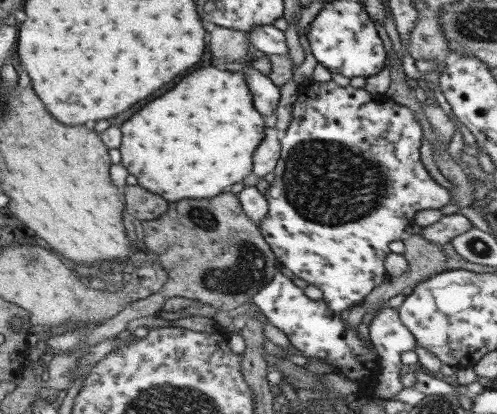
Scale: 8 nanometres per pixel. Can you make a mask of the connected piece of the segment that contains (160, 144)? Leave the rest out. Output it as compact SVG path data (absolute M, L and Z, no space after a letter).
M212 65L206 66L206 68L200 68L192 74L188 74L182 82L178 82L172 90L168 90L166 94L162 94L160 98L152 100L148 106L144 106L138 114L134 114L130 120L126 120L122 124L122 146L120 146L119 152L122 152L121 164L124 165L132 176L138 178L138 184L158 196L162 196L164 200L170 200L170 202L176 202L176 200L184 200L184 198L212 198L224 190L228 190L228 186L232 184L238 184L242 182L250 172L252 172L252 156L254 156L254 150L258 148L260 140L264 138L264 120L262 116L256 112L254 104L252 104L252 94L250 94L245 77L240 72L226 72L223 67L215 67Z

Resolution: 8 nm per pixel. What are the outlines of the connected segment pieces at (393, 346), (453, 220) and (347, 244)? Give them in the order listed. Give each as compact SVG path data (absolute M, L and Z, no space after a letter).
M397 310L379 312L369 324L369 339L382 358L380 386L376 396L394 396L402 392L400 368L402 352L417 346L413 334L402 324Z
M457 212L451 215L444 215L438 222L430 224L430 226L422 227L420 236L432 244L448 244L451 240L465 233L466 230L472 227L471 221L463 214Z
M332 80L325 84L308 81L298 85L297 88L300 94L293 104L292 120L284 137L280 140L281 156L274 170L275 178L264 194L268 202L268 213L262 218L259 230L272 249L279 265L293 272L298 278L306 280L309 285L318 288L323 293L328 308L334 314L340 314L351 306L362 305L366 296L386 280L388 274L384 266L384 258L391 252L388 244L405 236L405 228L415 222L416 213L421 210L442 208L452 202L452 194L438 184L422 164L419 152L423 138L422 126L409 108L392 102L388 97L379 100L364 88L354 89L350 85L337 86Z

